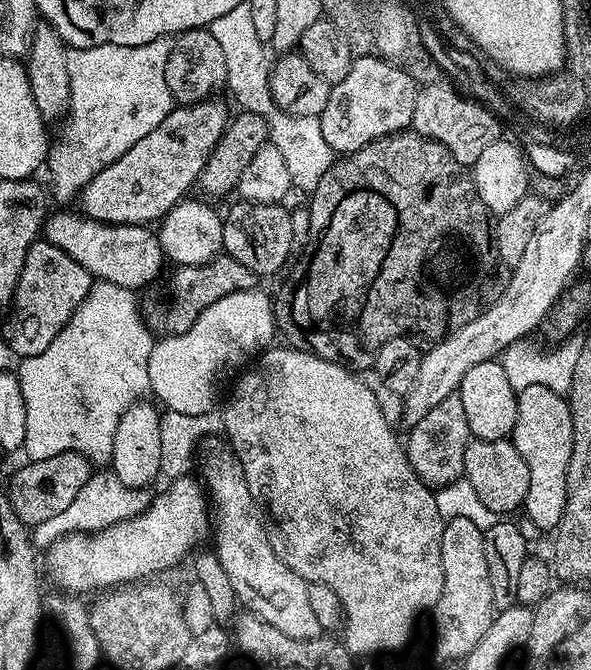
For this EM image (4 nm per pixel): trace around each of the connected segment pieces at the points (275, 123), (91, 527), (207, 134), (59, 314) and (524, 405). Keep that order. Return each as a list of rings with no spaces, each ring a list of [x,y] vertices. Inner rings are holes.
[[[241,2],[236,7],[235,20],[234,80],[236,76],[236,96],[240,99],[239,107],[244,110],[255,110],[268,123],[268,139],[282,153],[282,158],[286,161],[286,170],[290,170],[293,189],[297,193],[300,191],[311,194],[316,191],[318,182],[322,182],[322,174],[326,174],[326,170],[330,170],[330,166],[334,163],[334,153],[330,142],[326,142],[322,134],[320,118],[319,116],[290,116],[272,101],[268,86],[269,53],[266,51],[265,41],[264,44],[260,41],[260,32],[256,29],[256,20],[252,17],[252,8],[248,2]]]
[[[111,470],[93,471],[86,486],[83,486],[78,496],[74,498],[74,502],[71,502],[62,514],[55,515],[54,518],[47,519],[46,522],[31,529],[32,543],[36,546],[47,546],[72,532],[87,532],[89,534],[100,532],[104,528],[109,528],[111,524],[127,520],[129,516],[136,516],[139,512],[143,512],[151,504],[152,498],[153,493],[148,488],[131,488]]]
[[[209,98],[199,104],[181,104],[173,107],[170,114],[166,114],[166,118],[162,118],[162,122],[158,122],[158,126],[154,126],[154,130],[150,130],[150,134],[146,134],[146,138],[140,139],[139,142],[134,142],[134,146],[130,146],[130,150],[126,150],[126,154],[122,154],[122,158],[118,158],[114,162],[110,162],[110,166],[106,166],[96,177],[92,179],[90,183],[81,190],[78,197],[78,208],[83,215],[89,216],[92,220],[98,222],[106,222],[107,224],[143,224],[145,226],[151,225],[153,222],[159,222],[164,219],[165,214],[180,203],[189,195],[188,192],[191,188],[197,187],[202,170],[206,166],[206,162],[210,158],[210,154],[214,150],[214,146],[222,138],[225,128],[228,127],[228,121],[230,119],[230,111],[223,104],[222,101]]]
[[[43,238],[33,242],[26,252],[26,266],[22,266],[10,305],[12,313],[8,316],[8,340],[17,357],[42,354],[42,350],[46,350],[46,346],[58,338],[62,326],[70,322],[74,310],[78,310],[93,283],[93,276],[78,266],[70,254],[58,250],[58,246]]]
[[[526,386],[516,397],[516,421],[510,439],[530,470],[530,490],[526,490],[523,515],[540,530],[554,530],[566,510],[566,470],[574,442],[567,399],[559,392],[546,390],[546,386]]]

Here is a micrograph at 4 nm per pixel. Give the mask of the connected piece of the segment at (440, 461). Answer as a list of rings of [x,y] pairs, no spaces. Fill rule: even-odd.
[[[459,394],[438,402],[438,406],[434,406],[434,410],[422,418],[422,422],[411,425],[409,432],[412,433],[408,440],[406,436],[408,461],[423,484],[437,490],[463,477],[466,446],[473,439],[473,434],[470,422],[466,422],[466,410]]]

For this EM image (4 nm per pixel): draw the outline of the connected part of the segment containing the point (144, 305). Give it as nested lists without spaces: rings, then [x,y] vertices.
[[[226,254],[218,255],[205,264],[186,264],[175,271],[168,284],[153,282],[143,289],[139,297],[140,315],[160,338],[171,336],[173,332],[185,332],[194,326],[198,314],[202,314],[206,306],[214,306],[218,298],[226,298],[226,294],[235,292],[251,292],[258,284],[254,270],[249,270],[247,266],[242,266],[242,262]]]

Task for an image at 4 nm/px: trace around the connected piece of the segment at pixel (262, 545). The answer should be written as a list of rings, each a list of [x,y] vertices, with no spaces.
[[[216,434],[203,439],[198,449],[199,470],[206,495],[214,502],[214,551],[234,586],[237,601],[247,611],[262,618],[262,622],[270,622],[270,626],[282,630],[282,634],[290,634],[290,638],[317,639],[322,629],[310,606],[309,583],[282,562],[265,513],[252,495],[242,462],[236,457],[232,445]]]

